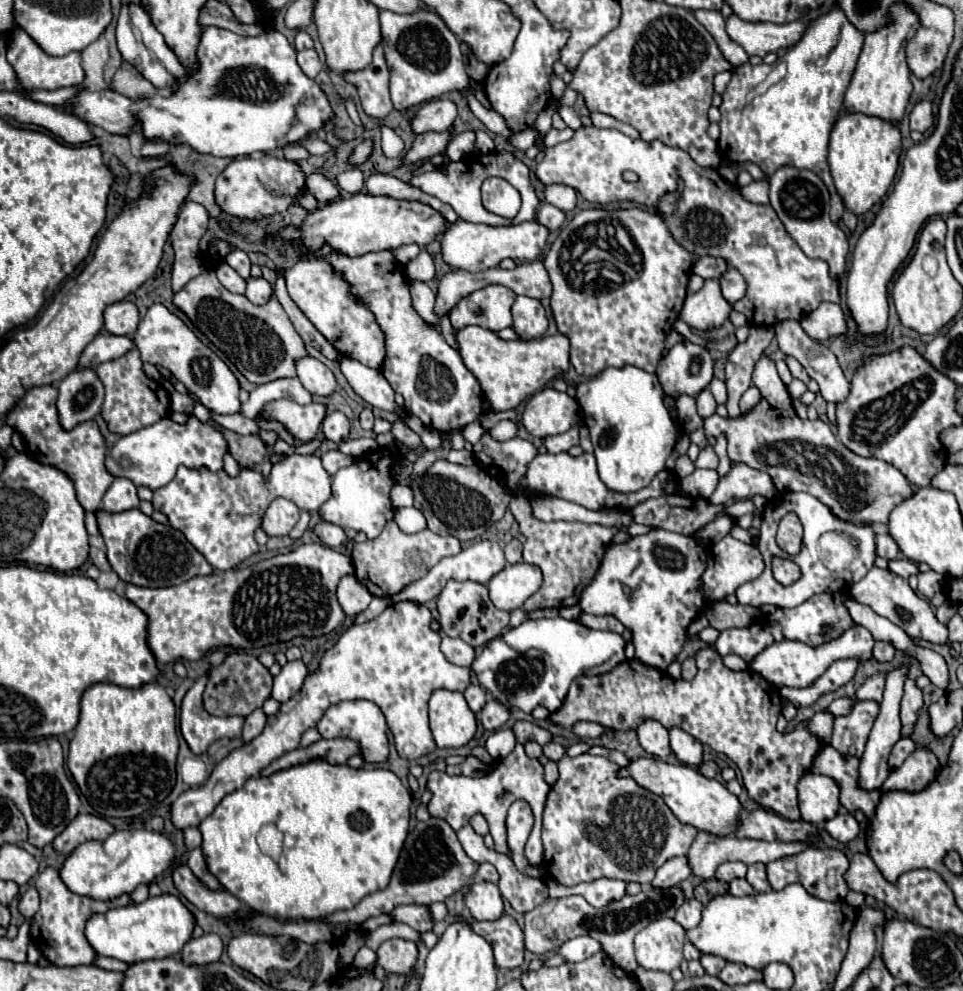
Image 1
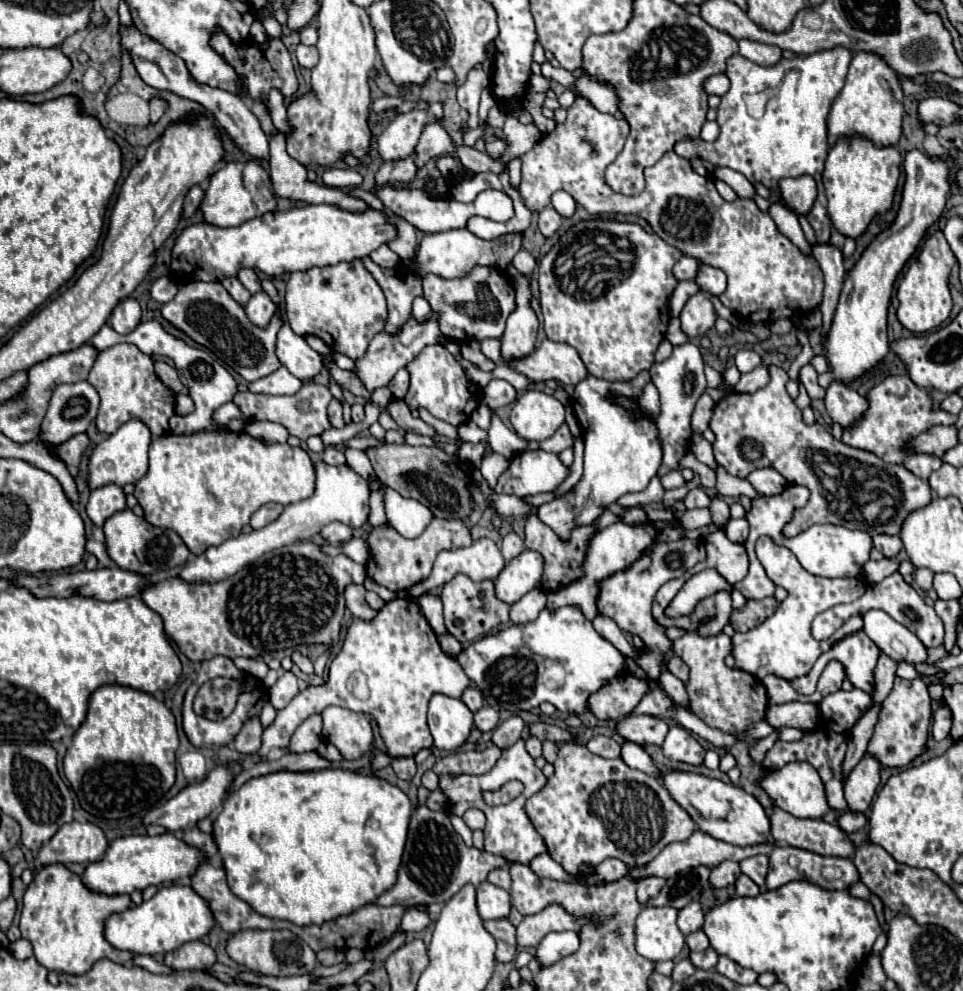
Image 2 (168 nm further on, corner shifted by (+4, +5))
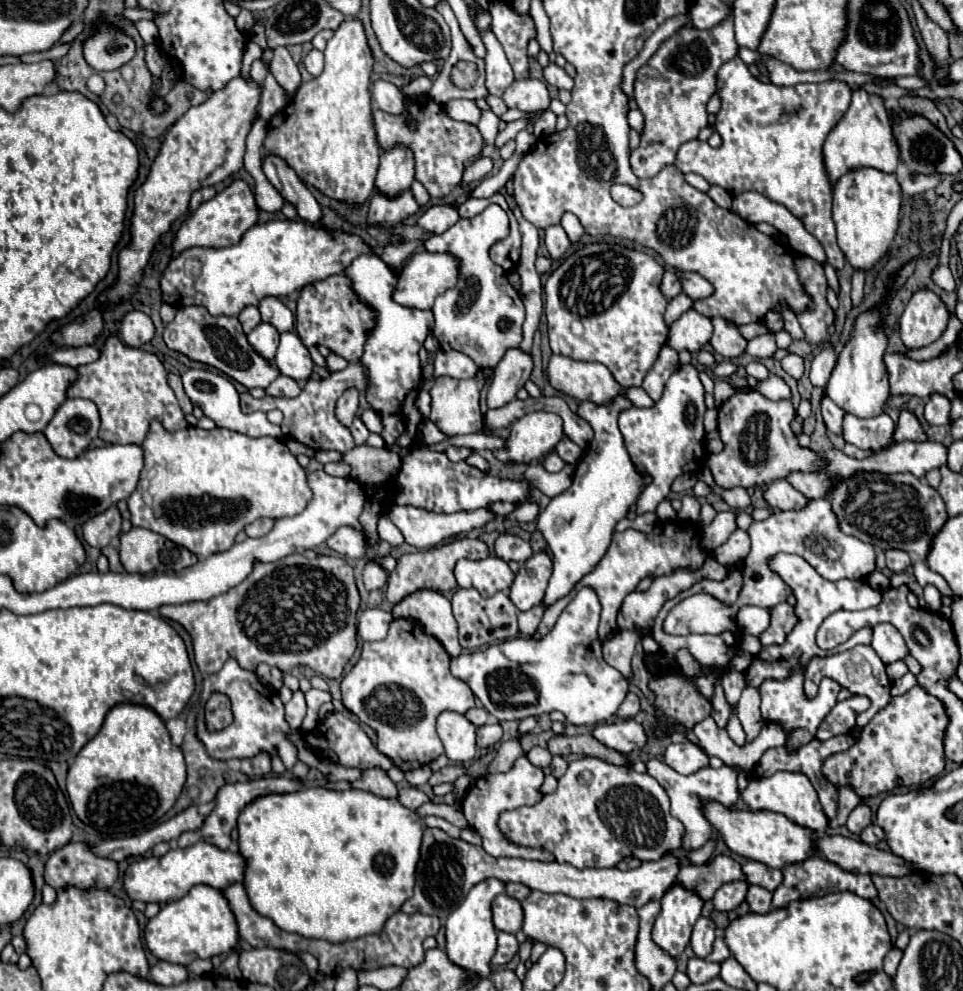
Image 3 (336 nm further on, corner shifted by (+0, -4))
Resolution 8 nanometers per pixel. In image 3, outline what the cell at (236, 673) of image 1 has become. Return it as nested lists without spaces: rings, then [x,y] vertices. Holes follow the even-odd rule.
[[[213,693],[211,699],[205,705],[205,719],[207,719],[209,731],[227,727],[227,723],[231,723],[229,699],[225,695],[221,695],[221,693]]]

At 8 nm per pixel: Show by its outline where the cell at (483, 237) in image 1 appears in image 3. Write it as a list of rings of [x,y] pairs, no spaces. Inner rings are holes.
[[[427,251],[415,253],[407,259],[403,269],[399,271],[397,285],[393,291],[393,301],[403,307],[411,307],[411,309],[431,309],[437,295],[455,287],[457,275],[459,275],[459,265],[455,263],[453,255],[441,255],[441,253],[431,255]]]

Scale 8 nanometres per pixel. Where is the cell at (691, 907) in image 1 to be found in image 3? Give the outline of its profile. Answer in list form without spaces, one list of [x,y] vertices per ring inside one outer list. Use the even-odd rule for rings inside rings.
[[[699,917],[693,935],[691,935],[691,947],[697,957],[707,957],[713,951],[713,941],[715,941],[715,925],[707,917]]]

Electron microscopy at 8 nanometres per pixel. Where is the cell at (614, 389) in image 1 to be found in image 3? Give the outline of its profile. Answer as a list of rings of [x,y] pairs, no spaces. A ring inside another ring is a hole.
[[[617,397],[609,405],[579,403],[579,415],[591,423],[595,437],[589,443],[583,461],[575,467],[573,485],[551,499],[547,509],[537,519],[537,529],[549,543],[553,553],[553,575],[543,597],[543,605],[551,607],[557,599],[565,597],[587,573],[591,573],[601,557],[605,555],[615,525],[627,515],[629,507],[639,497],[639,491],[647,485],[647,477],[639,475],[631,463],[623,435],[617,427],[617,411],[621,409],[615,403],[629,403],[625,397]]]

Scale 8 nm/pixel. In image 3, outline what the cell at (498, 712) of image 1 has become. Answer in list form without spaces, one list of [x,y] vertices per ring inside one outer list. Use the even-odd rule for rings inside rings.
[[[487,723],[477,729],[477,747],[493,747],[501,741],[501,725],[499,723]]]

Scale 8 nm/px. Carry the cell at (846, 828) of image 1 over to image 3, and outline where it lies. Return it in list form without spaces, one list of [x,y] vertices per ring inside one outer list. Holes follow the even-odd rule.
[[[869,825],[861,833],[861,841],[867,845],[877,845],[881,839],[885,839],[885,831],[879,825]]]

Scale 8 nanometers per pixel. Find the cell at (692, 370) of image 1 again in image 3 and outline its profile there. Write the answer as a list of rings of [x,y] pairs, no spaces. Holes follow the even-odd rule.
[[[693,365],[679,367],[665,383],[663,397],[649,408],[632,406],[621,411],[619,429],[625,439],[625,447],[637,471],[651,481],[637,497],[637,511],[655,511],[657,505],[669,495],[671,483],[683,473],[699,473],[705,465],[705,429],[703,415],[707,411],[703,403],[703,385]]]

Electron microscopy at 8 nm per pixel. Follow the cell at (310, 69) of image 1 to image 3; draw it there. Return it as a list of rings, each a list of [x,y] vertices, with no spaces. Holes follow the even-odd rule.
[[[311,49],[311,51],[303,57],[303,63],[305,63],[305,69],[307,69],[313,77],[321,75],[321,71],[323,71],[323,53],[317,51],[317,49]]]

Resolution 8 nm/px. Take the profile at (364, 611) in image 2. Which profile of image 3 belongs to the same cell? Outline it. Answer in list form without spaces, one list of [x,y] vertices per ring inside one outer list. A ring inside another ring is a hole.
[[[365,609],[359,615],[359,635],[363,641],[379,641],[387,637],[393,615],[383,609]]]

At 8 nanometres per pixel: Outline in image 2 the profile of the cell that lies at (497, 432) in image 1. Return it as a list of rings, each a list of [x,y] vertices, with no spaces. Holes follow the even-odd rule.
[[[465,422],[459,426],[459,436],[463,442],[485,442],[487,440],[487,430],[477,428],[473,422]]]

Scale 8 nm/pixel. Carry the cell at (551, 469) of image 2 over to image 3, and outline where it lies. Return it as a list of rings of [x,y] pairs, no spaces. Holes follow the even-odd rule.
[[[427,445],[413,449],[401,463],[397,477],[393,479],[393,503],[411,505],[417,509],[433,513],[457,513],[457,511],[475,511],[487,507],[495,501],[517,503],[523,501],[529,493],[527,481],[507,481],[479,471],[477,467],[459,461],[453,463],[445,453],[433,451]]]

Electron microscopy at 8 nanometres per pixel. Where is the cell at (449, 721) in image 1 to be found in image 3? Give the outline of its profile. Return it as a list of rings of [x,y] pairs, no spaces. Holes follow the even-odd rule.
[[[445,711],[437,719],[437,733],[451,761],[467,763],[475,757],[475,725],[459,713]]]

